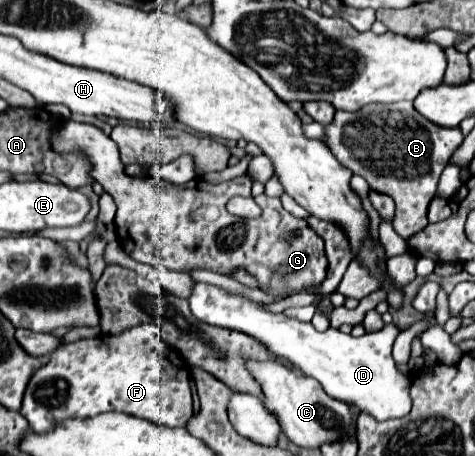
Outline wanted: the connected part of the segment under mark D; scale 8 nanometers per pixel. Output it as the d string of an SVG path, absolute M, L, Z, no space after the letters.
M195 283L189 305L191 313L199 321L215 327L243 331L255 337L275 357L289 359L295 369L317 379L331 397L357 407L359 413L369 413L371 417L375 417L375 421L401 419L411 411L411 375L399 371L391 357L391 347L401 333L401 329L393 323L361 337L345 335L339 329L319 333L311 323L289 319L283 313L273 315L247 297L225 293L223 289L207 283Z

